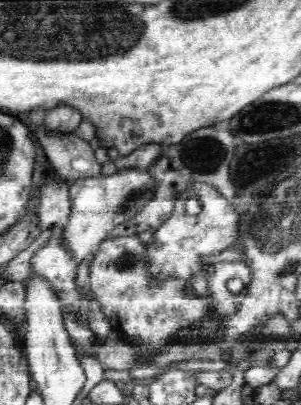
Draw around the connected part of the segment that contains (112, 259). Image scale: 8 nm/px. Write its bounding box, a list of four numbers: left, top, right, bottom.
[90,235,208,349]

